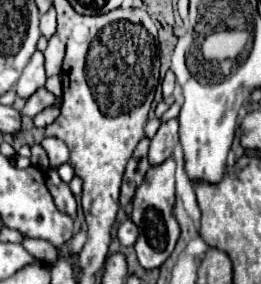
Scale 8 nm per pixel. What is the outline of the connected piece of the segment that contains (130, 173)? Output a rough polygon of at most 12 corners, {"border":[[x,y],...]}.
{"border":[[142,137],[126,165],[120,207],[132,201],[150,167],[150,139]]}

